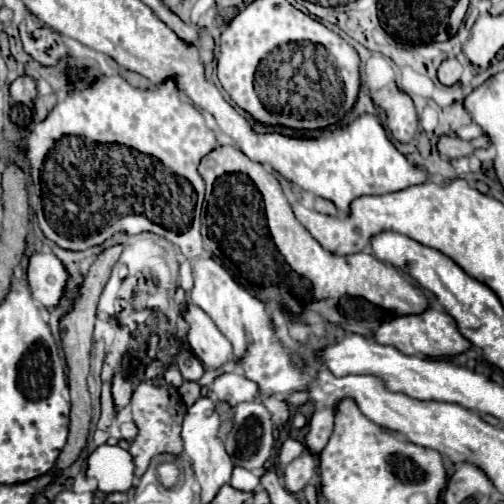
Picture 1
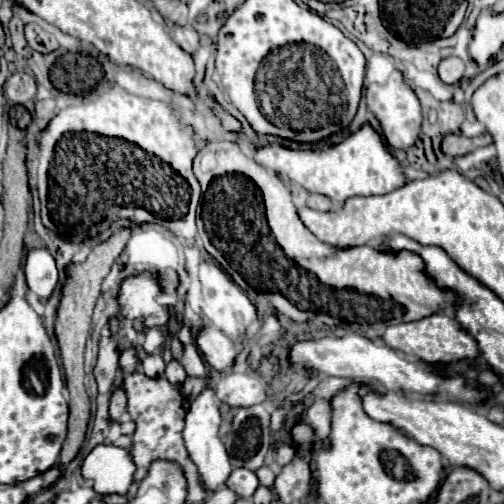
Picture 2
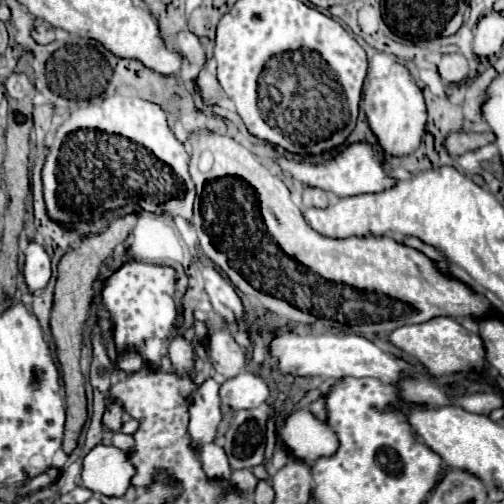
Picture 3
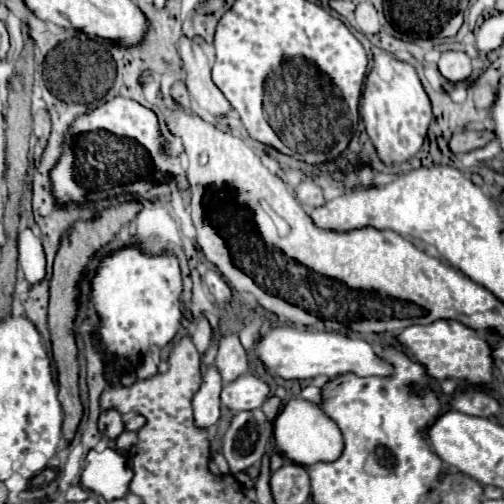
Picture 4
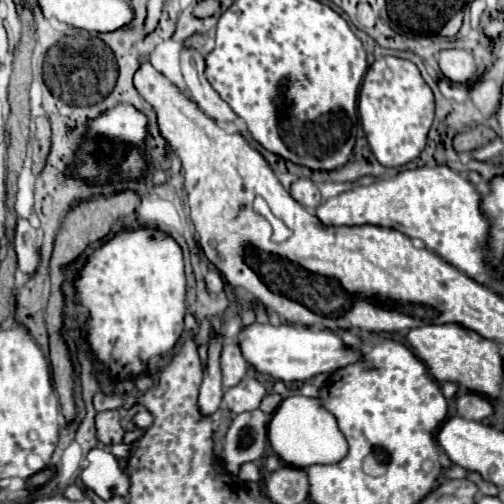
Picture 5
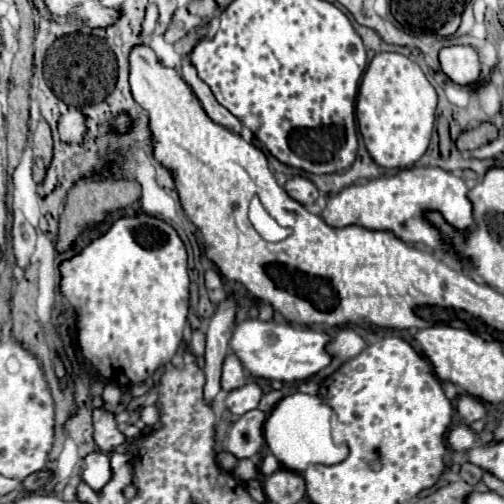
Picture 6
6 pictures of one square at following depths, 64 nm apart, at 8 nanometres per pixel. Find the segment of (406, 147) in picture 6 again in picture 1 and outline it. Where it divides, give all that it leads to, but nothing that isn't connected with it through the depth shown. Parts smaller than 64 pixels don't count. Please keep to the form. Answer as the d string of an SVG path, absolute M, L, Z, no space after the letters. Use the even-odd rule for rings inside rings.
M392 82L386 88L372 92L372 100L388 114L388 132L392 134L392 138L402 142L414 138L418 118L408 94L400 92Z

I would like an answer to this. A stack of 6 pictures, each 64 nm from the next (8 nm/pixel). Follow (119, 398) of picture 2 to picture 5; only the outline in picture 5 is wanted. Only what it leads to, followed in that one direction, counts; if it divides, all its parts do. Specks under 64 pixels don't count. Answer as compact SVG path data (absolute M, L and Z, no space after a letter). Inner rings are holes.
M106 410L96 414L96 430L98 430L98 440L106 446L122 442L124 428L120 424L120 414L118 410Z

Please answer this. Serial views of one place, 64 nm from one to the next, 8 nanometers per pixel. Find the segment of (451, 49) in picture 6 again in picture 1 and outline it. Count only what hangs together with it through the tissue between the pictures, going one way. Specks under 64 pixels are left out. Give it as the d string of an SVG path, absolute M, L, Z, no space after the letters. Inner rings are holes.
M448 58L448 60L442 62L442 66L440 66L440 70L438 70L438 80L440 80L442 84L450 86L450 84L456 84L456 82L458 82L460 74L462 74L460 62L454 60L454 58Z

